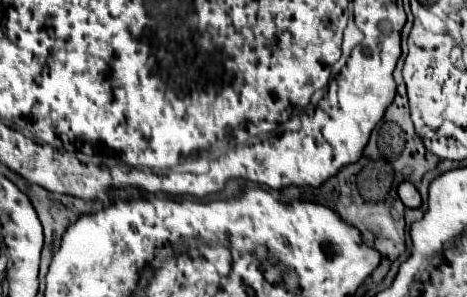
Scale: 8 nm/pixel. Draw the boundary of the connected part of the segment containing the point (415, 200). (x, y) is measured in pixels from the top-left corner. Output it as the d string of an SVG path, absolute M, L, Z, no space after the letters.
M403 182L399 186L399 198L407 208L419 208L421 206L421 196L411 182Z

